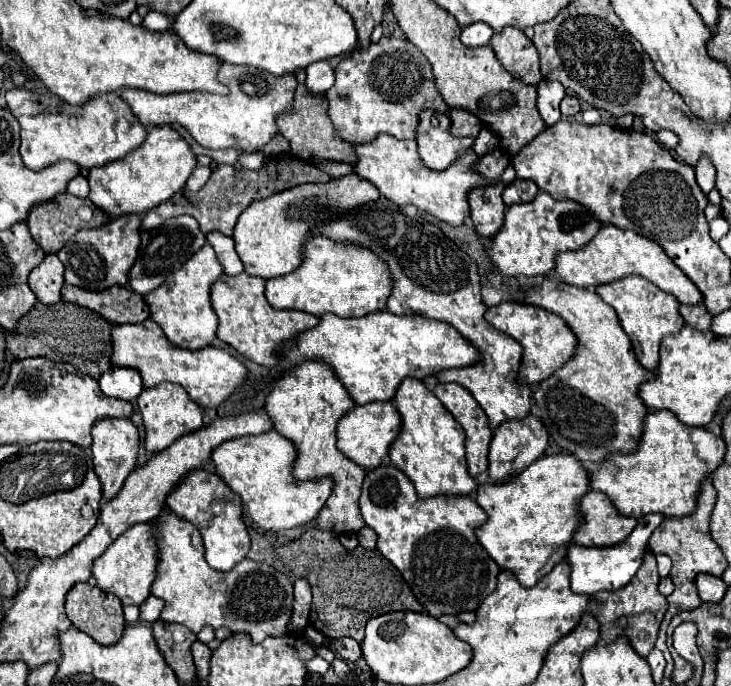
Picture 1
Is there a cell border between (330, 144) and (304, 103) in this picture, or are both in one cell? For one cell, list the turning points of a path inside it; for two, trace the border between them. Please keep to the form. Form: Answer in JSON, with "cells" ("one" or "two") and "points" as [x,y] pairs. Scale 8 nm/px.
{"cells":"one","points":[[323,124]]}

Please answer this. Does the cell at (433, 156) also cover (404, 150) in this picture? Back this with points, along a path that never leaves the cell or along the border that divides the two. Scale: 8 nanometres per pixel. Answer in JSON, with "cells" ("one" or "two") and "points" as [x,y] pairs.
{"cells":"two","points":[[416,139],[419,155],[428,168],[436,169],[437,171],[445,170],[451,163],[455,162],[455,159],[461,156]]}

